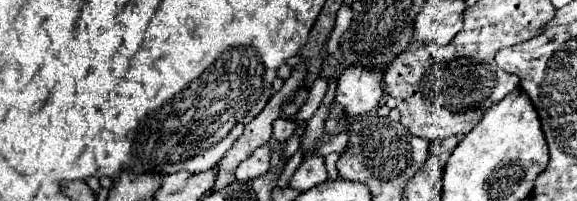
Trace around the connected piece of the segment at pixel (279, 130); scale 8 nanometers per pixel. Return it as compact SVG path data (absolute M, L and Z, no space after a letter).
M280 118L276 120L274 124L274 138L280 140L280 142L286 142L294 132L298 132L298 124L294 120L288 120L288 118Z

